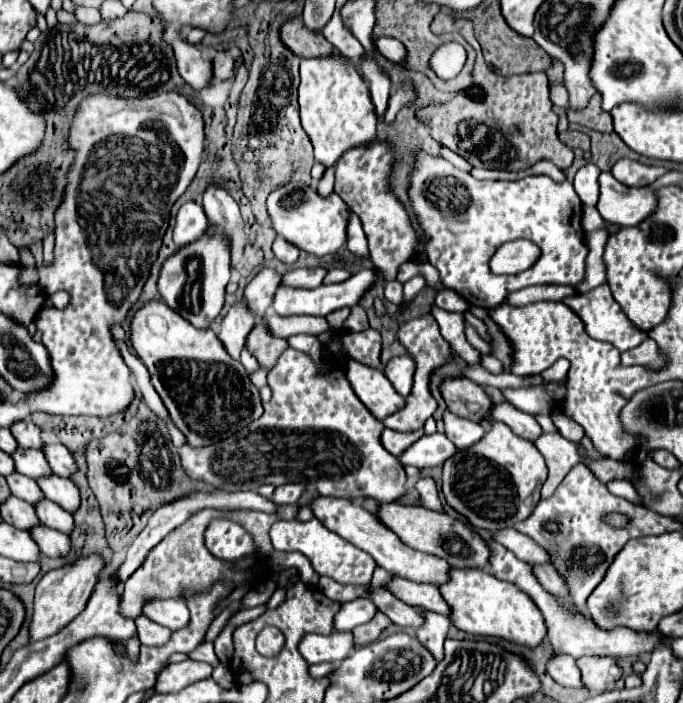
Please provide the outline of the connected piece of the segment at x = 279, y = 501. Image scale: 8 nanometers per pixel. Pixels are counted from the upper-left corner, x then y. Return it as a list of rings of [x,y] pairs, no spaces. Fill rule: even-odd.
[[[287,483],[287,485],[281,485],[275,489],[273,501],[275,501],[275,505],[291,505],[301,499],[303,491],[305,491],[305,485],[301,485],[301,483]]]

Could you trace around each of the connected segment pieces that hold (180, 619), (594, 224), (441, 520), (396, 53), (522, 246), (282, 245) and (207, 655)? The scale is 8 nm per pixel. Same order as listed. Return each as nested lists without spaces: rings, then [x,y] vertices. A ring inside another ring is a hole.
[[[151,601],[151,605],[143,609],[143,615],[163,627],[169,627],[171,631],[189,625],[189,609],[185,601]]]
[[[585,207],[583,209],[583,229],[589,233],[589,231],[595,231],[595,229],[605,229],[609,235],[619,231],[621,227],[619,225],[609,225],[595,207]]]
[[[383,503],[383,509],[377,513],[381,523],[385,523],[391,531],[399,535],[399,539],[405,541],[411,549],[437,555],[445,559],[453,569],[485,569],[489,567],[491,549],[487,541],[477,535],[469,525],[465,525],[459,519],[449,517],[447,513],[435,513],[423,507],[409,507],[409,505],[397,505],[397,503]]]
[[[375,37],[375,47],[385,59],[389,59],[389,61],[393,61],[397,65],[403,63],[405,57],[407,57],[405,45],[401,41],[397,41],[397,39],[391,39],[391,37]]]
[[[517,239],[501,245],[491,259],[491,271],[499,275],[513,275],[529,269],[539,259],[539,247],[527,239]]]
[[[275,237],[275,241],[273,241],[273,253],[283,263],[293,263],[299,257],[299,249],[295,245],[291,245],[289,241],[285,241],[283,237]]]
[[[207,641],[207,643],[201,643],[191,655],[191,659],[197,659],[197,661],[205,661],[205,663],[211,663],[213,667],[219,663],[217,655],[215,655],[215,649],[213,649],[213,641]]]

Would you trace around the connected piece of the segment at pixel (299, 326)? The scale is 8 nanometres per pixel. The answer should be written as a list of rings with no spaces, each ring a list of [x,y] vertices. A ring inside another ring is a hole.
[[[269,309],[265,313],[267,317],[267,325],[269,331],[276,337],[288,338],[299,333],[307,333],[307,335],[321,335],[329,329],[329,323],[325,317],[315,317],[315,315],[291,315],[291,317],[283,317],[277,315],[273,309]]]

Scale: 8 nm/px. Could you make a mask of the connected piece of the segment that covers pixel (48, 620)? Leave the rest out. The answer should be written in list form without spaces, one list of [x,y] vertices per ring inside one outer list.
[[[87,557],[79,559],[73,565],[65,565],[43,575],[35,589],[33,617],[29,621],[29,641],[41,641],[59,633],[71,619],[75,619],[75,615],[79,615],[85,609],[97,583],[97,573],[103,569],[103,565],[105,563],[101,557]]]

